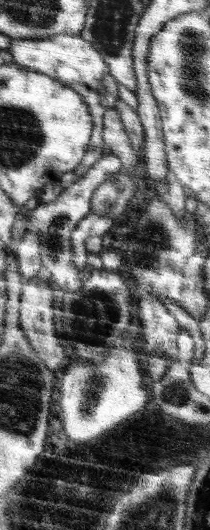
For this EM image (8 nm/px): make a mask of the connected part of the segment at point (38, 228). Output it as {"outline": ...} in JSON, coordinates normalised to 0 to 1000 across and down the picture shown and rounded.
{"outline":[[[533,289],[514,294],[481,294],[481,298],[448,308],[448,311],[400,328],[390,336],[362,340],[324,355],[276,357],[281,366],[267,379],[229,385],[181,385],[171,394],[129,404],[119,396],[100,402],[100,411],[133,409],[124,417],[124,436],[171,438],[190,449],[190,492],[200,504],[238,515],[238,523],[267,530],[267,538],[295,549],[381,549],[400,530],[400,519],[371,523],[357,496],[348,494],[348,472],[338,447],[343,440],[376,426],[376,419],[414,409],[433,400],[433,377],[457,355],[505,343],[500,330],[552,326],[581,315],[581,306],[557,292]]]}

